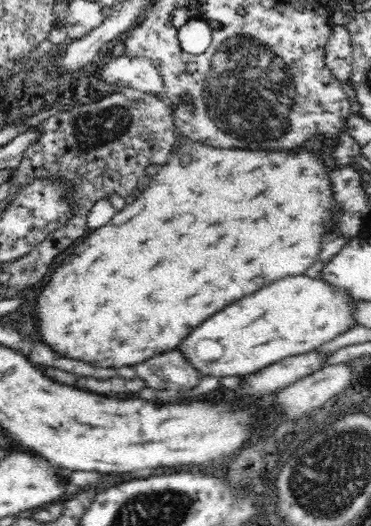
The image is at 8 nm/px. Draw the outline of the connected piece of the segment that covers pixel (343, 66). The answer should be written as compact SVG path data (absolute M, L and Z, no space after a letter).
M340 24L331 25L328 43L326 43L326 67L332 70L334 79L347 83L353 88L353 51L349 31Z

